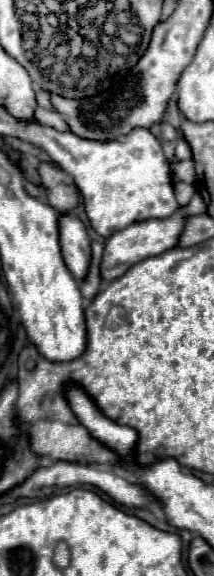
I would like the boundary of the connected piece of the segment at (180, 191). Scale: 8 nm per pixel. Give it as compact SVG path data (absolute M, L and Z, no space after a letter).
M175 182L175 196L177 196L177 202L179 206L187 206L191 196L197 192L197 188L193 184L187 184L187 182Z

